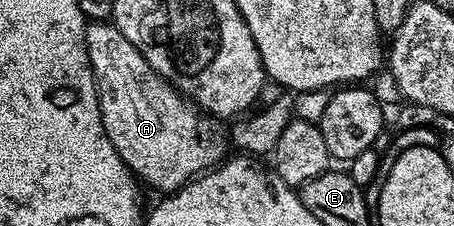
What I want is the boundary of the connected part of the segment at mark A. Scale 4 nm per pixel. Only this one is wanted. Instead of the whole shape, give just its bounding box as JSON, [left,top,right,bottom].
[86,20,210,192]

